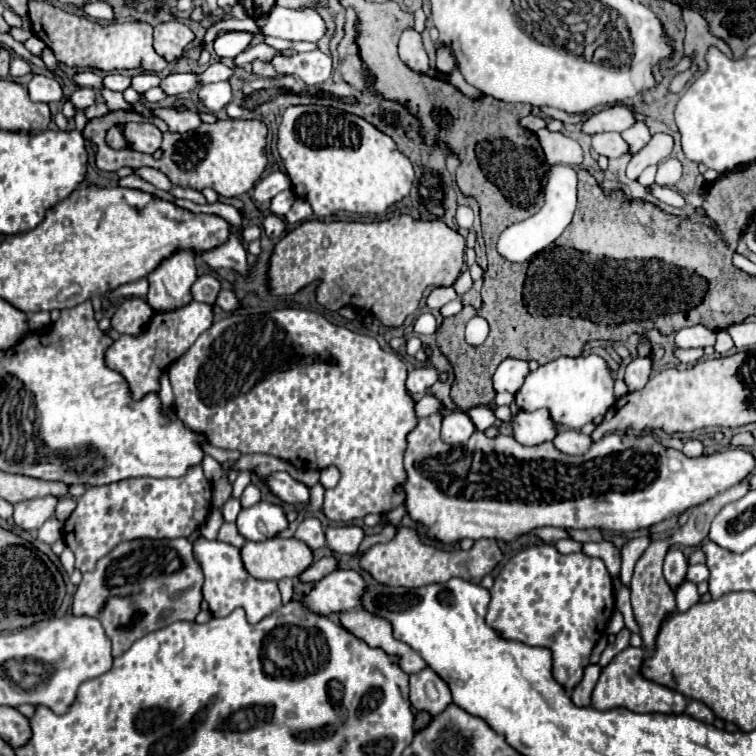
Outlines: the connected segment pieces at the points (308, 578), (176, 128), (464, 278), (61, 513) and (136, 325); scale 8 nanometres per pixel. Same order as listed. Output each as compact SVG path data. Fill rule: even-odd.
M322 558L318 562L314 562L312 566L308 566L298 578L300 582L304 584L316 584L316 580L322 580L324 576L328 576L330 572L334 572L338 568L336 560L334 558Z
M152 108L152 112L162 118L172 132L188 132L200 126L200 118L194 112L176 112L172 108Z
M464 270L464 272L458 276L458 280L454 282L454 290L456 290L458 296L462 296L462 294L466 294L470 288L472 288L472 278L470 278L470 272Z
M60 498L54 516L56 516L60 522L64 522L64 520L72 514L72 510L74 510L74 502L70 502L70 498Z
M126 298L114 318L112 318L112 328L118 330L120 334L130 334L130 336L140 336L144 328L150 324L154 316L154 310L148 306L146 300L142 298Z

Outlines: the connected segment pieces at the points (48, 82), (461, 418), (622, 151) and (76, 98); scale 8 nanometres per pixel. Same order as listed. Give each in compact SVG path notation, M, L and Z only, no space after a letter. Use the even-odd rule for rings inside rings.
M34 76L28 84L28 92L30 92L30 98L34 102L58 102L62 100L62 86L58 84L56 78L50 78L50 76Z
M454 412L442 420L442 440L448 444L466 442L474 430L472 420L462 412Z
M616 132L614 134L594 134L592 148L598 154L604 154L608 158L620 158L628 154L628 144L624 144L624 138Z
M78 88L78 90L70 96L70 100L72 100L72 104L74 104L78 110L82 110L82 108L94 104L96 94L94 94L92 88Z

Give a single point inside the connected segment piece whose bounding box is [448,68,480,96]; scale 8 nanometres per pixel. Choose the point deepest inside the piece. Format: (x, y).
(456, 79)

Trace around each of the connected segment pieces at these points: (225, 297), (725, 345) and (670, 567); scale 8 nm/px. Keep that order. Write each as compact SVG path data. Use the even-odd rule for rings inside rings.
M226 288L220 290L216 304L218 304L222 310L226 310L226 312L234 312L234 310L242 310L242 308L244 308L242 302L240 302L240 298L238 298L232 290L226 290Z
M726 330L716 332L716 344L714 344L716 354L724 354L724 352L728 352L732 346L734 346L734 342L732 342L732 338L730 338L730 334L728 334Z
M670 550L664 560L664 578L668 580L670 588L678 588L682 582L686 582L688 562L686 556L680 550Z

